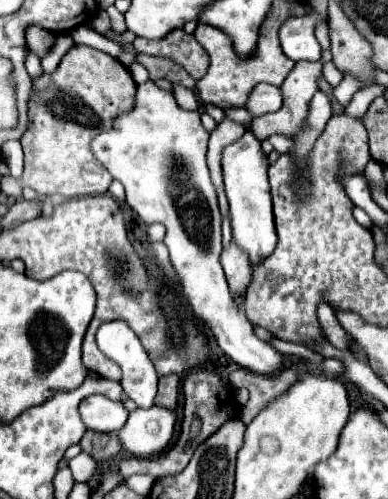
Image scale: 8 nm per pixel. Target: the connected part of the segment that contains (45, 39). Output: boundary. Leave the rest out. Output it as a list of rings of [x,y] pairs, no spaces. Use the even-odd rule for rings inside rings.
[[[29,25],[25,29],[25,37],[27,37],[27,45],[31,51],[35,51],[39,57],[51,47],[53,43],[53,37],[55,33],[53,31],[47,31],[47,29],[41,29],[37,25]]]

